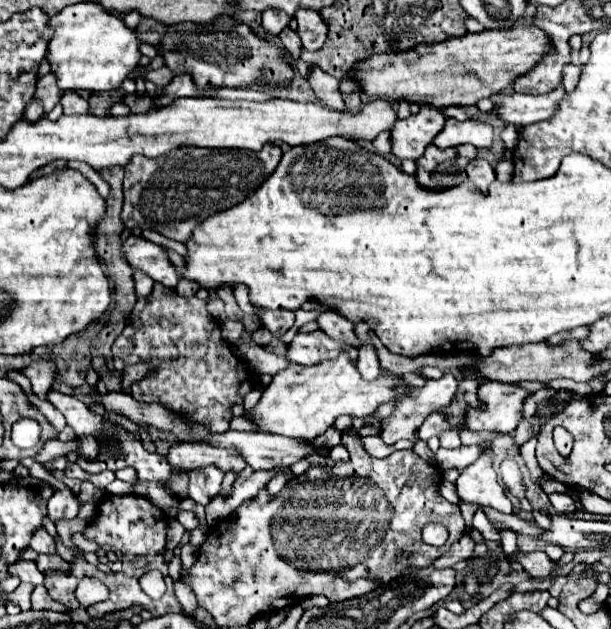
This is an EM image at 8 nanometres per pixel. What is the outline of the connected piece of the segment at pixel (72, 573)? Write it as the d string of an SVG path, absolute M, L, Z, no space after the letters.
M74 549L74 561L70 563L70 571L62 573L62 571L48 571L44 573L44 587L48 589L50 597L62 605L66 605L68 609L78 609L80 603L74 595L76 585L80 581L80 549Z

